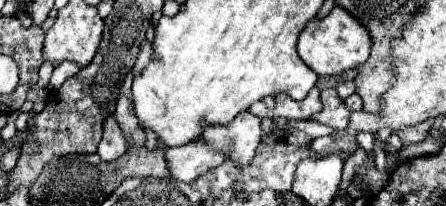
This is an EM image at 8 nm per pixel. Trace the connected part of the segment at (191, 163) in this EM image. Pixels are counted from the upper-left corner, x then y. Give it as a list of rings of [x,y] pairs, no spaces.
[[[189,142],[179,148],[165,148],[165,162],[171,178],[181,182],[195,182],[205,172],[213,170],[225,160],[223,152],[215,152],[209,144]]]

